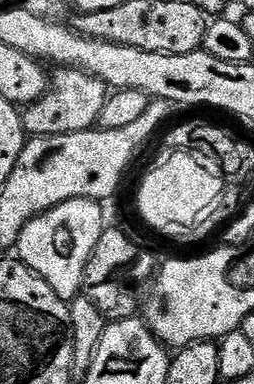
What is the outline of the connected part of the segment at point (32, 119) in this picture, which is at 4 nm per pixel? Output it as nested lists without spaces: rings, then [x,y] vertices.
[[[58,66],[53,71],[46,93],[22,112],[22,124],[26,128],[27,137],[63,136],[91,131],[102,119],[102,111],[108,99],[106,85],[76,68]]]

